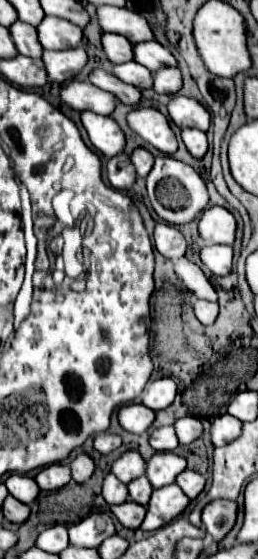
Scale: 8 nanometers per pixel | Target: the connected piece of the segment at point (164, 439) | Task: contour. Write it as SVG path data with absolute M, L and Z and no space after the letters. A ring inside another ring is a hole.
M163 426L153 430L153 434L149 436L149 444L153 450L175 450L177 448L177 436L173 432L173 426Z

